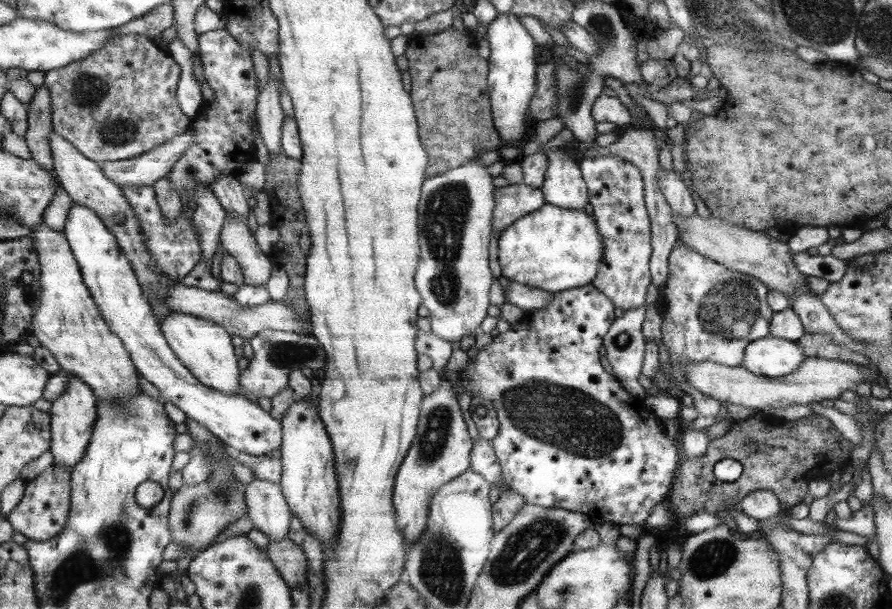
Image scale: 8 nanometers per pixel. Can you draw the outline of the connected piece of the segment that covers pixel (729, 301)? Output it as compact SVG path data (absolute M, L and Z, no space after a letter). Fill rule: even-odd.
M684 244L676 245L672 249L669 264L669 277L660 291L664 293L663 309L665 310L665 318L662 318L661 324L662 340L670 354L672 378L685 381L683 366L690 361L712 361L729 367L742 365L745 361L747 346L771 334L774 311L767 301L770 288L754 275L732 270Z

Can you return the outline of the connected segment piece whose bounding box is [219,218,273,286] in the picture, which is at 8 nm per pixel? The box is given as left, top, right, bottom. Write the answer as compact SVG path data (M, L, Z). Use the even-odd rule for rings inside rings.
M226 218L219 241L242 267L244 284L267 285L273 262L270 255L261 251L246 222L237 218Z

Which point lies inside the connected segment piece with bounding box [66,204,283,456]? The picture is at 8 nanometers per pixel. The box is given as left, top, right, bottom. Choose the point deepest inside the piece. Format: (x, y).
(241, 425)

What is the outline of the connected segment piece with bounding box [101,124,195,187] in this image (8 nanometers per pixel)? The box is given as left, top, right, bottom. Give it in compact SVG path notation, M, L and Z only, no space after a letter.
M193 124L182 134L167 140L151 152L124 161L108 161L102 163L104 172L121 187L125 184L153 186L158 180L165 178L172 165L193 143Z

